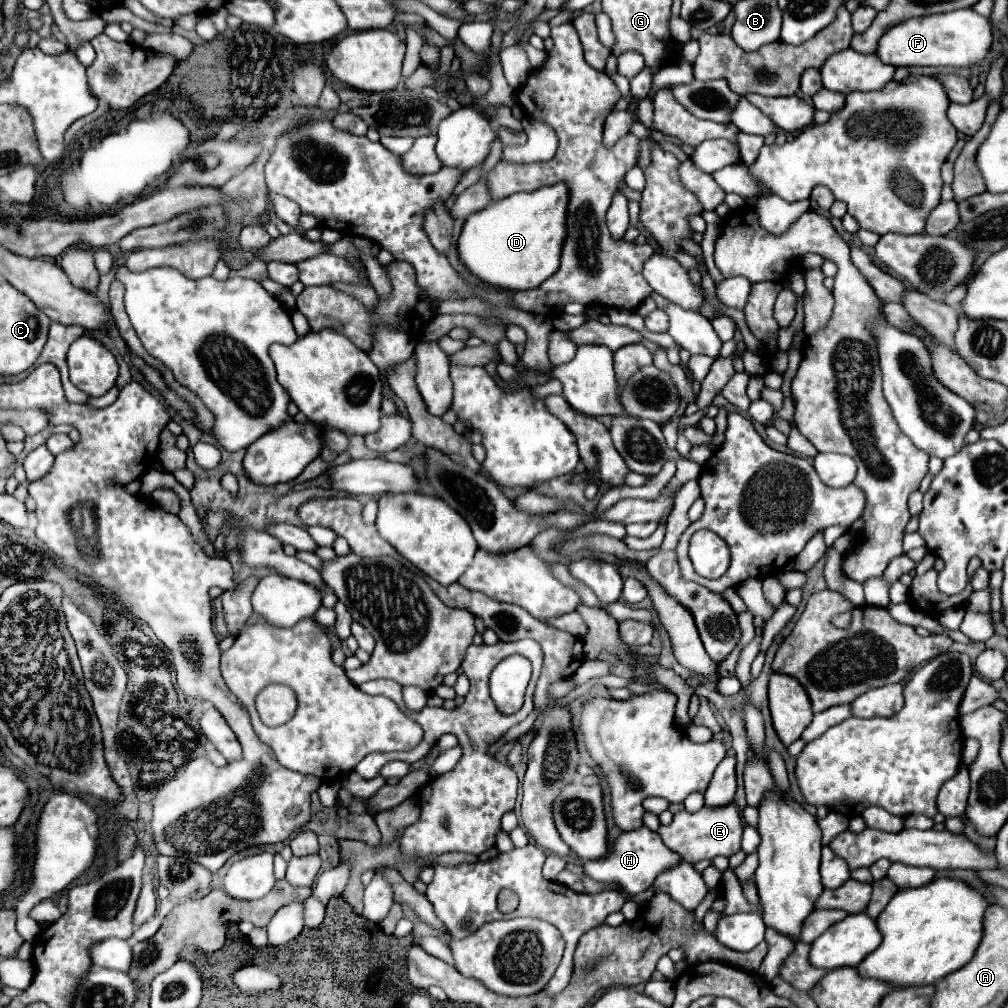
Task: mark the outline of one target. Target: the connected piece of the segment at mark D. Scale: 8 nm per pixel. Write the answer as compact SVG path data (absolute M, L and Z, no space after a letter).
M561 182L527 194L511 194L471 214L457 242L463 264L479 280L501 290L537 288L561 264L561 250L567 238L567 194L569 190Z

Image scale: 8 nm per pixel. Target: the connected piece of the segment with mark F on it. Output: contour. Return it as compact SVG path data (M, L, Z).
M963 8L939 16L925 16L923 20L907 20L891 28L877 46L877 56L891 66L953 66L969 68L987 58L993 42L989 18L977 14L973 8Z

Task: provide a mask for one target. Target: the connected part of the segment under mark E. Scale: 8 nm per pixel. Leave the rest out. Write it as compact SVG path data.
M729 802L725 806L707 808L703 806L699 812L687 812L681 810L673 816L673 822L669 826L661 826L657 832L661 840L671 848L673 852L679 852L685 862L699 862L699 860L713 860L715 856L733 856L741 850L741 834L743 834L743 818L741 810L735 802Z

